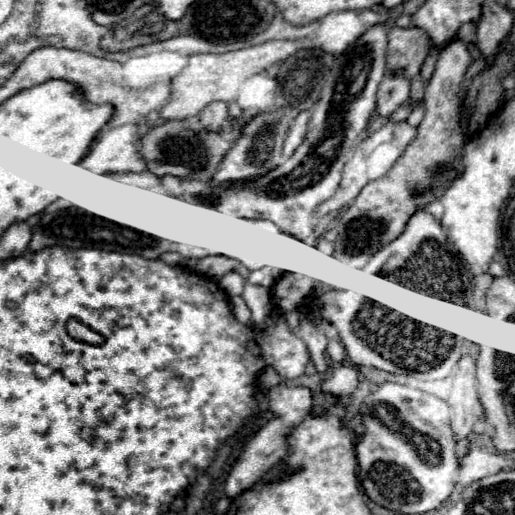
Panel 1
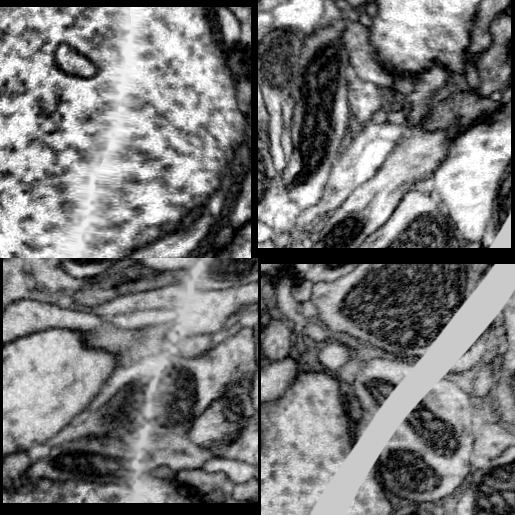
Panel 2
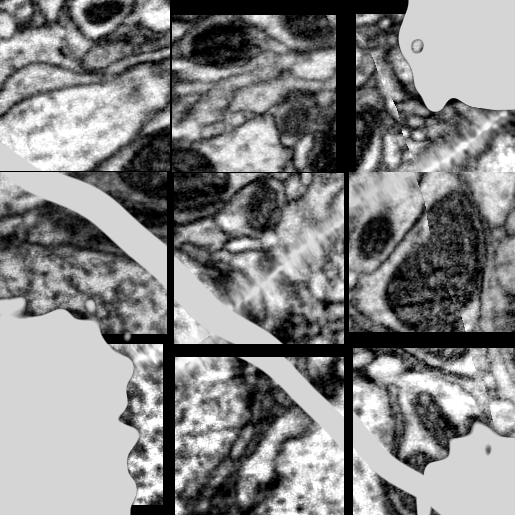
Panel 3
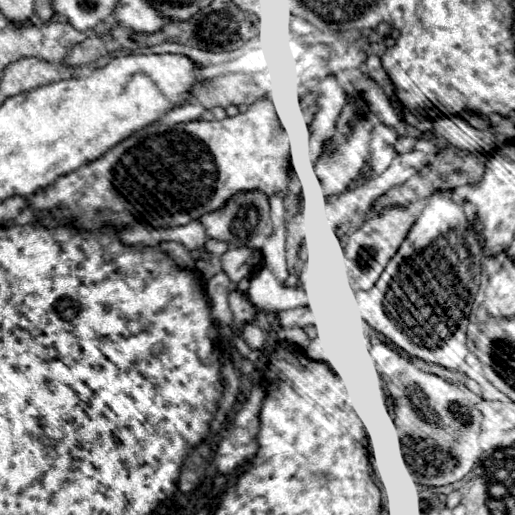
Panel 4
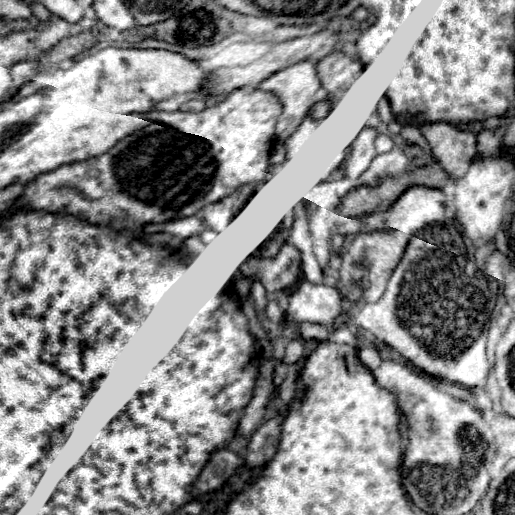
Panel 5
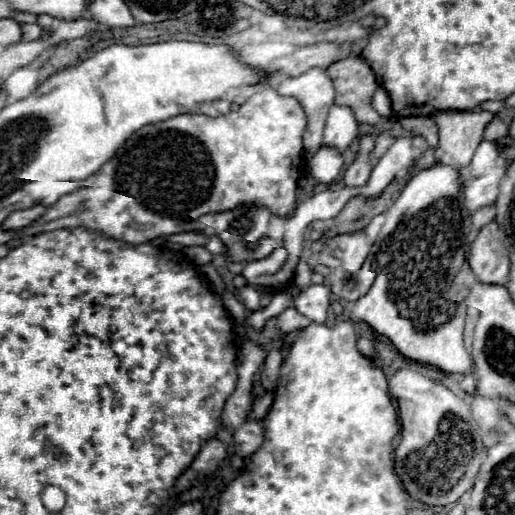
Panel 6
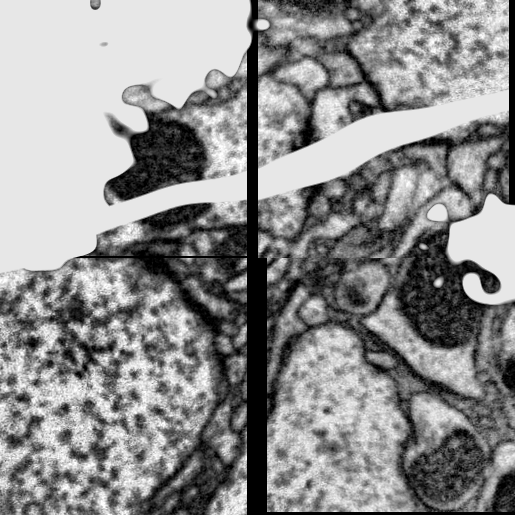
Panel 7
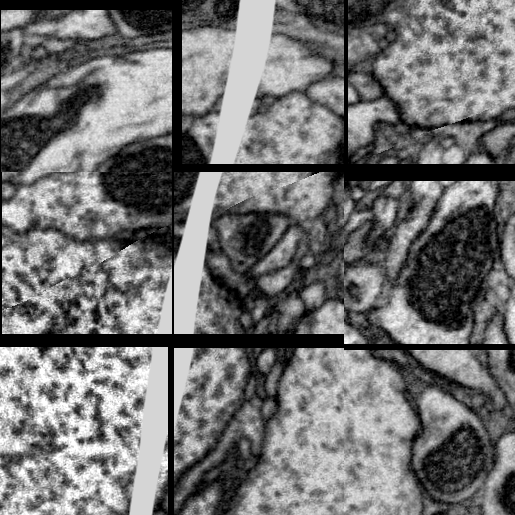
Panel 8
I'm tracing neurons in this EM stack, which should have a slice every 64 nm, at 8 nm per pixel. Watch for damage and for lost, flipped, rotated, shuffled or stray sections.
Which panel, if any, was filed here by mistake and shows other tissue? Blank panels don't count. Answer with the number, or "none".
none

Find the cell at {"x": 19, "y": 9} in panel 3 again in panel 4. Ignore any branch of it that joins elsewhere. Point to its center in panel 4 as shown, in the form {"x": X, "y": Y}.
{"x": 16, "y": 5}

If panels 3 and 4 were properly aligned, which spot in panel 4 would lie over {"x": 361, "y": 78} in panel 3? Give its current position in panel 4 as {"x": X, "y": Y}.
{"x": 358, "y": 58}

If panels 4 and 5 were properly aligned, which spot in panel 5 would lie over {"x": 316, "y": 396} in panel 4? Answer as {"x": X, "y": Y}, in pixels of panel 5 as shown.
{"x": 347, "y": 411}

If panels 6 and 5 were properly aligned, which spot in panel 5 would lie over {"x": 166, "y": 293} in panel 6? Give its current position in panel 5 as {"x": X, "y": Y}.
{"x": 152, "y": 296}

